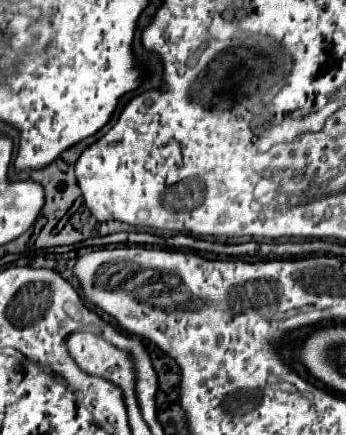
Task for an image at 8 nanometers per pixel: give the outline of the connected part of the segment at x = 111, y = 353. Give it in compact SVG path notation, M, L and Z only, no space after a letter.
M71 333L67 349L73 361L89 375L105 377L123 391L123 399L135 399L133 361L129 353L113 347L93 333Z

